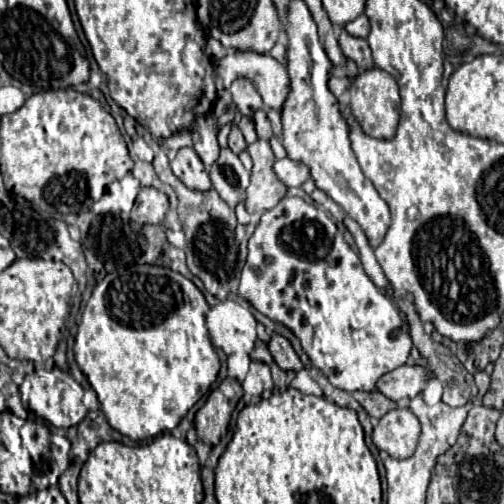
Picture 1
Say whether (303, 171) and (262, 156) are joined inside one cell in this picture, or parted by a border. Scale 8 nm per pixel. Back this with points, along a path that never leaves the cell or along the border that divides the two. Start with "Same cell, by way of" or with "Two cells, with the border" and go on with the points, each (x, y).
Two cells, with the border (276, 160), (273, 164), (273, 172), (288, 189)

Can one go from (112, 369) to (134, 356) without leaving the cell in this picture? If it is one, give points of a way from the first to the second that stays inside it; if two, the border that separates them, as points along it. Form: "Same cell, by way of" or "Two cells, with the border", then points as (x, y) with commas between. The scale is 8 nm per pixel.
Same cell, by way of (123, 366)

